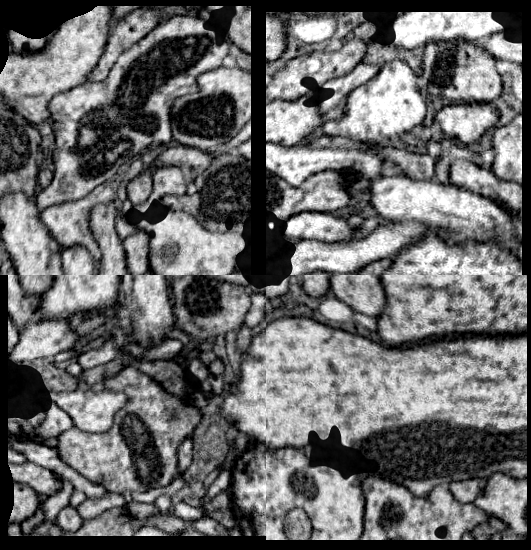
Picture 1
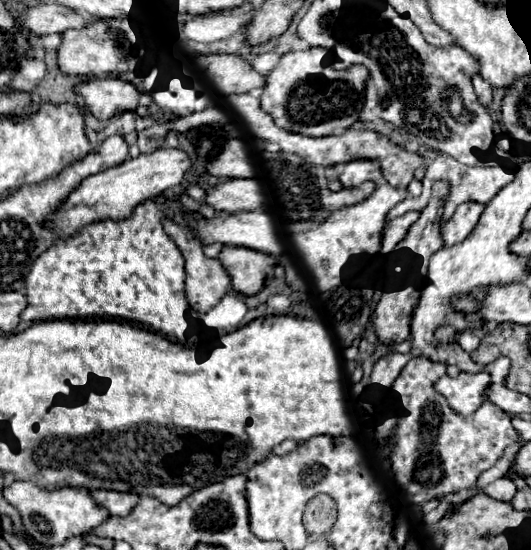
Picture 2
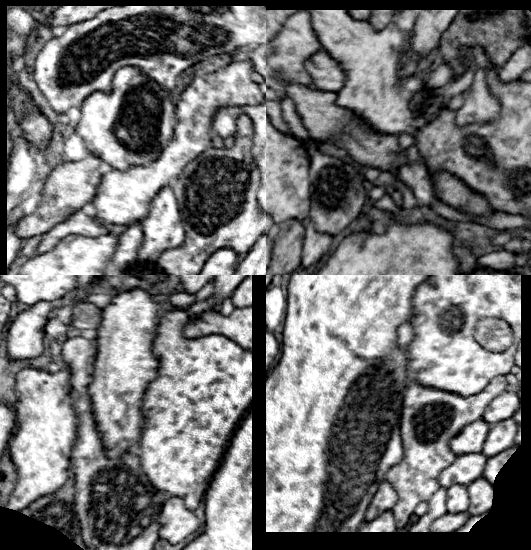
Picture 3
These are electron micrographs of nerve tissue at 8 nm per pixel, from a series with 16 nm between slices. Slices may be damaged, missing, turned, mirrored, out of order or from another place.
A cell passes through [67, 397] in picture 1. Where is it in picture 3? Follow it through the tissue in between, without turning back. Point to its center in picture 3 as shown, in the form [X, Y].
[478, 105]

